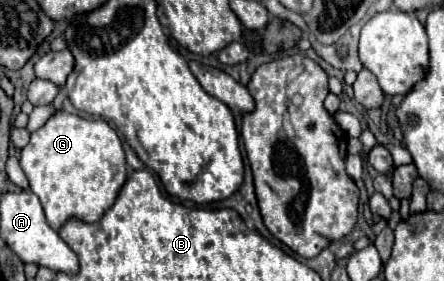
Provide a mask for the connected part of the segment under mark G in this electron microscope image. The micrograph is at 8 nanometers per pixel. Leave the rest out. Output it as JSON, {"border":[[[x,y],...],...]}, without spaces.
{"border":[[[57,110],[39,130],[31,134],[29,144],[19,154],[19,164],[27,174],[29,190],[39,196],[45,218],[53,230],[59,230],[61,224],[71,216],[83,222],[97,222],[115,202],[117,192],[127,180],[125,152],[117,132],[105,120],[87,120],[77,114],[67,114],[65,110]]]}

